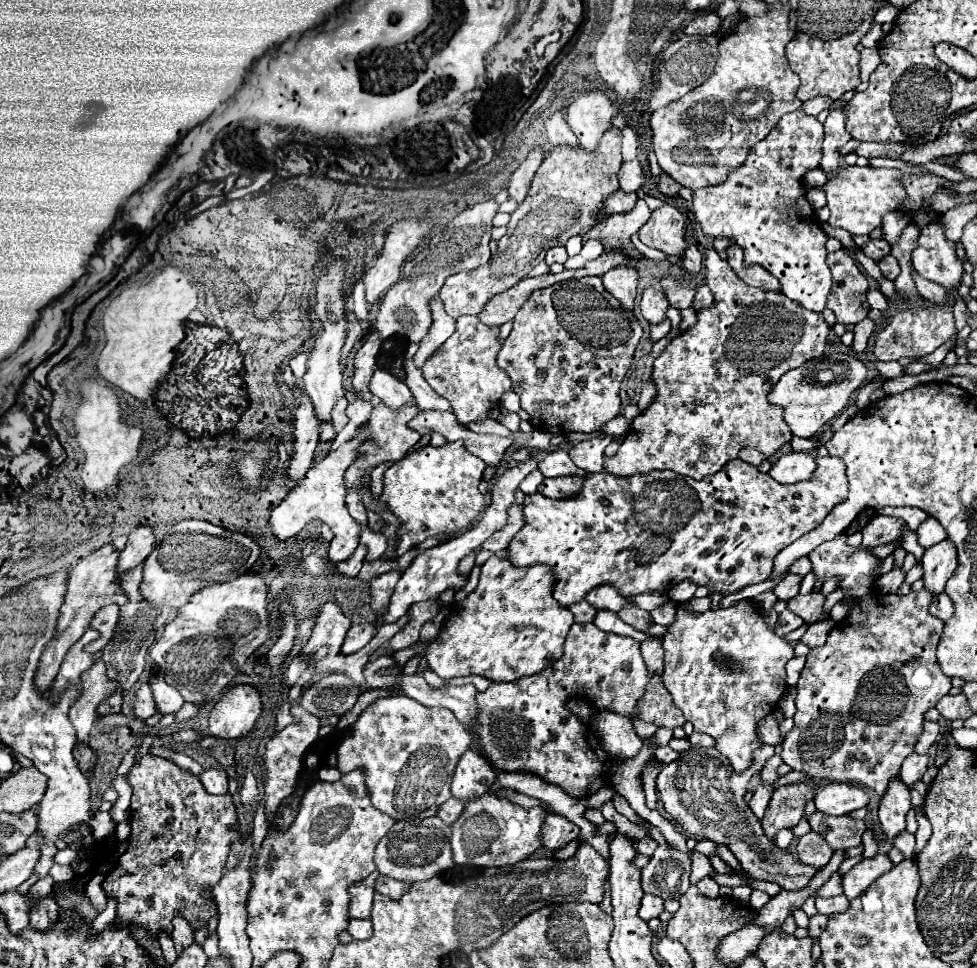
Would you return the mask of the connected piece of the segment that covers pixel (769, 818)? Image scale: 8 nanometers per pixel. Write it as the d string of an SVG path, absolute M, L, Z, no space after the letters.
M794 783L778 787L770 799L768 811L762 819L764 833L772 839L780 829L794 827L802 815L808 801L812 801L816 789L808 783Z

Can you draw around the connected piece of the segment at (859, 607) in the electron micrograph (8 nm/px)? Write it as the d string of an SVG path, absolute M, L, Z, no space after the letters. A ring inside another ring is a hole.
M846 535L822 543L808 555L808 559L812 561L812 571L818 579L826 581L840 577L850 615L832 629L822 647L810 649L806 655L806 665L796 685L798 711L794 715L794 729L784 737L780 757L794 771L804 771L808 777L838 783L852 781L884 795L888 781L898 775L902 761L914 751L914 743L922 735L924 713L952 687L950 677L942 673L936 661L936 645L944 623L930 615L928 607L934 595L926 589L910 591L908 595L878 593L874 589L876 579L870 573L880 561L864 547L850 547Z

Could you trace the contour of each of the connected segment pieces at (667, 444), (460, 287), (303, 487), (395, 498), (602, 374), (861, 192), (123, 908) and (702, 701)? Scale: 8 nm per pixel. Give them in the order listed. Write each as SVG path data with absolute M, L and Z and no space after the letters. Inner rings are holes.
M714 247L706 251L704 269L706 285L714 293L714 305L700 309L696 313L696 325L676 335L656 357L656 399L646 411L642 411L642 415L632 421L616 455L604 459L606 473L616 477L632 477L670 469L682 477L700 481L718 473L728 461L736 459L738 451L744 447L758 449L766 457L772 457L792 439L792 431L782 419L784 409L770 405L766 395L788 369L796 369L808 359L820 357L824 353L826 337L830 333L828 323L824 321L822 313L814 313L802 305L796 305L796 301L790 301L784 297L784 293L762 291L758 287L746 285L728 265L728 261L720 259Z
M618 127L608 129L592 153L582 145L552 147L532 179L526 199L512 213L508 233L498 241L492 259L486 265L472 271L460 271L446 279L444 289L440 289L446 313L454 319L462 315L478 315L494 295L522 281L536 263L543 261L545 251L556 243L564 245L572 235L584 235L592 225L596 225L604 199L618 189L618 177L614 175L618 175L622 165L620 149L622 131Z
M362 423L350 441L346 441L338 449L330 451L322 461L314 463L312 469L308 469L308 473L304 475L304 481L300 481L300 485L296 485L286 495L286 499L272 511L270 533L278 541L286 541L286 539L298 535L309 520L320 519L326 525L330 525L332 533L334 533L334 539L330 541L330 561L340 563L340 561L346 561L352 557L352 553L360 541L360 523L350 517L350 513L344 505L344 497L346 497L344 473L352 465L352 461L356 461L356 457L360 457L360 447L368 441L372 441L372 433L368 431L368 423Z
M460 441L446 443L444 447L422 447L388 467L380 501L400 521L398 547L390 553L388 561L402 557L426 537L440 533L454 537L472 529L474 521L484 511L484 495L478 491L484 467L486 463L468 453Z
M582 277L582 279L570 279L570 281L564 281L564 283L558 283L558 285L550 285L546 289L540 289L536 293L532 293L532 297L528 297L528 301L520 307L520 311L516 313L514 317L514 325L512 325L512 333L510 337L502 343L502 349L498 353L498 365L500 369L504 369L504 373L508 373L510 381L512 381L512 391L520 397L520 405L522 409L530 415L530 425L538 431L548 431L552 435L556 433L562 433L562 435L568 435L572 431L578 431L578 433L596 433L604 427L604 423L608 423L610 419L614 419L618 413L620 413L620 397L618 397L618 391L620 391L620 383L626 375L626 371L630 369L630 363L632 363L632 355L634 355L634 349L638 345L642 337L642 327L638 323L638 319L634 317L632 311L624 311L622 307L618 307L618 301L604 289L602 285L602 279L600 277Z
M844 167L832 175L820 187L826 193L828 207L830 207L830 227L842 227L852 235L864 235L872 229L880 227L882 217L890 211L896 211L898 205L906 199L906 191L898 181L900 171L894 169L874 169L874 167Z
M150 753L136 759L126 779L132 787L132 805L128 811L128 823L132 831L128 837L128 849L102 883L108 897L114 897L118 901L118 915L114 925L140 925L146 927L150 935L158 935L162 929L170 933L172 919L178 913L186 917L196 929L206 925L212 915L218 915L218 911L216 903L212 899L204 899L200 891L202 887L208 887L210 891L220 881L230 845L240 839L232 797L228 793L210 795L196 775L180 769L170 759L154 757Z
M748 599L728 609L710 609L704 613L678 607L676 619L668 625L668 631L662 637L664 687L670 691L674 705L682 709L686 721L694 725L694 731L714 737L714 747L730 759L736 773L746 771L754 763L752 753L762 747L762 741L756 733L758 721L776 709L778 699L786 691L784 665L794 657L792 645L784 637L776 635L760 613L762 611Z

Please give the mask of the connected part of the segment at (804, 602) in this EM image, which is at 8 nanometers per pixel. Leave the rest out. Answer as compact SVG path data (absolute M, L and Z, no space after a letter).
M814 589L814 593L808 593L808 595L798 593L786 605L792 613L802 617L806 625L812 625L812 623L818 623L828 617L828 613L824 611L824 601L826 601L826 595L822 591Z

